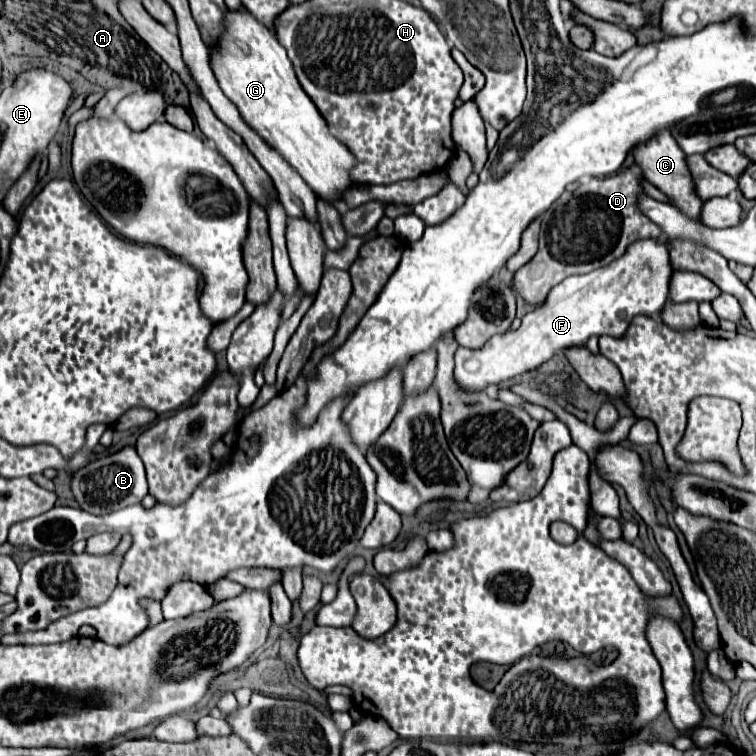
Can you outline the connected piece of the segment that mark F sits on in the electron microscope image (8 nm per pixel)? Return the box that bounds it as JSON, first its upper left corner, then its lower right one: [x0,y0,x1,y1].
[455,239,671,393]

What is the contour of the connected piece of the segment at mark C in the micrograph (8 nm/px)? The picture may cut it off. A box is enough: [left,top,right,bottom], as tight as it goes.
[633,133,705,225]

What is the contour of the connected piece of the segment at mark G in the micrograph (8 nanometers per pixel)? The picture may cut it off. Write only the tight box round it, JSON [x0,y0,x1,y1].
[211,9,357,205]

